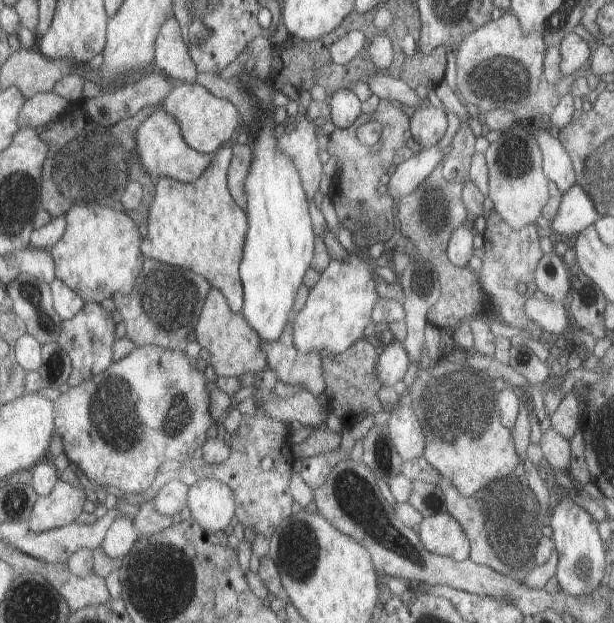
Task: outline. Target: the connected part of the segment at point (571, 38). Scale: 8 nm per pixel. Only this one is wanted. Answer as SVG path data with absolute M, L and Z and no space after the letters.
M567 33L563 39L561 39L561 45L559 45L559 51L561 51L561 73L563 77L567 75L579 75L581 73L581 67L583 63L589 59L591 55L591 49L589 49L589 43L583 41L579 35L575 33Z

